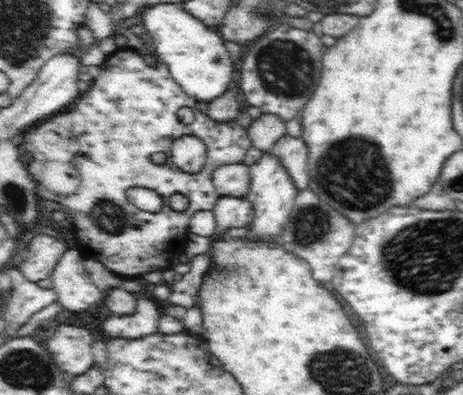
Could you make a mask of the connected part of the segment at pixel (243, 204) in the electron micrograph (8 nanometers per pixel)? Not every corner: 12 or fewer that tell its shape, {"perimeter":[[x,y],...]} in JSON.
{"perimeter":[[221,196],[213,211],[216,230],[212,238],[224,238],[227,226],[252,222],[247,197]]}

